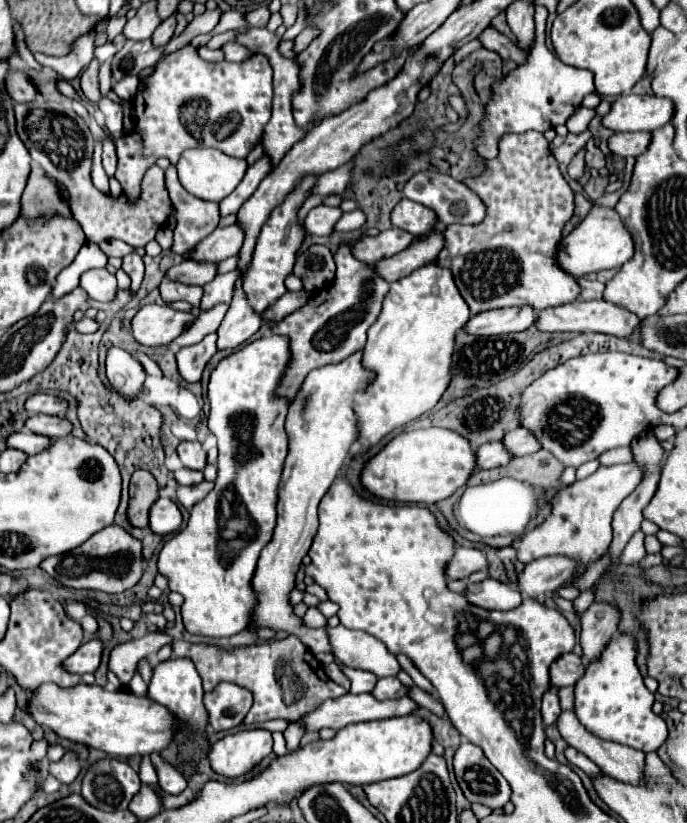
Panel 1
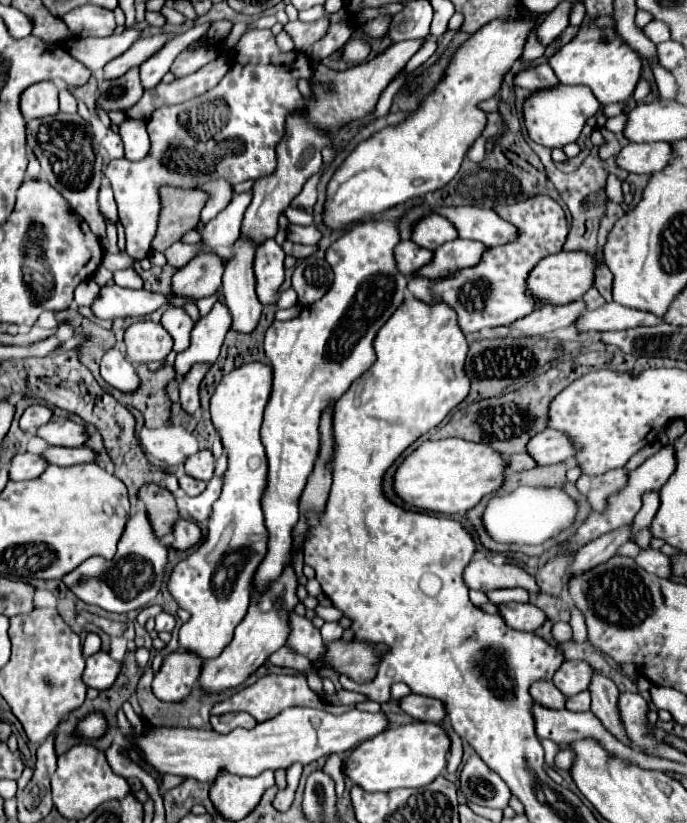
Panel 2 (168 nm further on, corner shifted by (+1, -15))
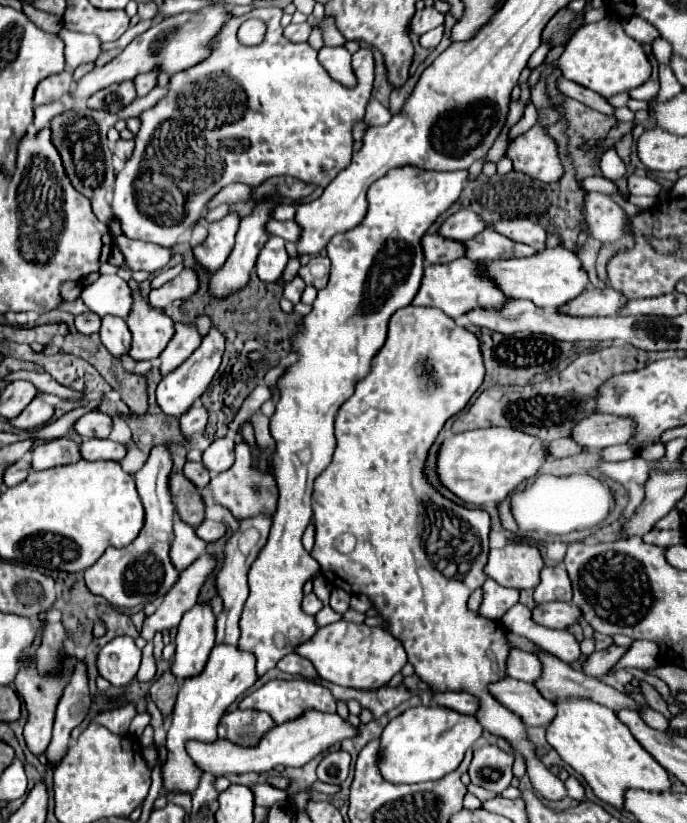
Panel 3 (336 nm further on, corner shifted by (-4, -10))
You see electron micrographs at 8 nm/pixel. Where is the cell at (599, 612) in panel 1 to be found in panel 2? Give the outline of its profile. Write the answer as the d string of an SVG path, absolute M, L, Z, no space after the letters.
M595 671L595 679L591 681L589 691L591 691L591 711L603 723L603 727L615 739L619 739L623 745L635 749L635 745L631 743L631 739L625 733L625 727L623 727L623 721L621 721L621 715L619 715L619 707L617 707L619 689L615 687L615 683L607 677L601 677Z

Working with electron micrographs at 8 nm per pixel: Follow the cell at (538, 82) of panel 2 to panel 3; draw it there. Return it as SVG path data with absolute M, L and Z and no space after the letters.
M562 76L556 80L556 84L558 84L558 90L562 94L566 94L566 96L570 96L570 98L574 98L574 100L578 100L578 102L582 102L582 104L586 104L586 106L590 106L590 108L594 108L594 110L598 110L602 114L612 116L614 108L600 94L596 94L596 92L592 92L592 90L572 82L572 80L566 80Z

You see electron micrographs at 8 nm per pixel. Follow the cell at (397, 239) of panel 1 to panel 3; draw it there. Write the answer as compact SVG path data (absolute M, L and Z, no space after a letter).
M424 234L422 250L426 264L444 264L464 256L464 246L460 242L440 238L438 234Z

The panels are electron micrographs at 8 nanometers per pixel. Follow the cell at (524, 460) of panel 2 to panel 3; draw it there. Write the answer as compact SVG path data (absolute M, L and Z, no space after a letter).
M562 438L562 440L556 440L556 442L548 442L546 444L546 454L548 456L554 456L554 458L564 458L564 456L572 456L576 452L580 452L582 448L578 444L574 444L574 440L568 440L568 438Z

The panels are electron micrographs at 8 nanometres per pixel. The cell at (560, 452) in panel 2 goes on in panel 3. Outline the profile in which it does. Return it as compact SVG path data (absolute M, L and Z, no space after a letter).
M592 414L570 432L570 438L584 450L602 450L612 444L624 444L632 436L632 422L606 414Z

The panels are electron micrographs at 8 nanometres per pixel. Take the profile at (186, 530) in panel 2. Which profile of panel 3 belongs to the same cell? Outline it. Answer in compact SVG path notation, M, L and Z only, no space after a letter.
M208 518L196 528L196 534L200 534L200 538L204 538L204 542L216 542L220 536L224 536L224 532L226 532L226 528L220 522L214 522Z

